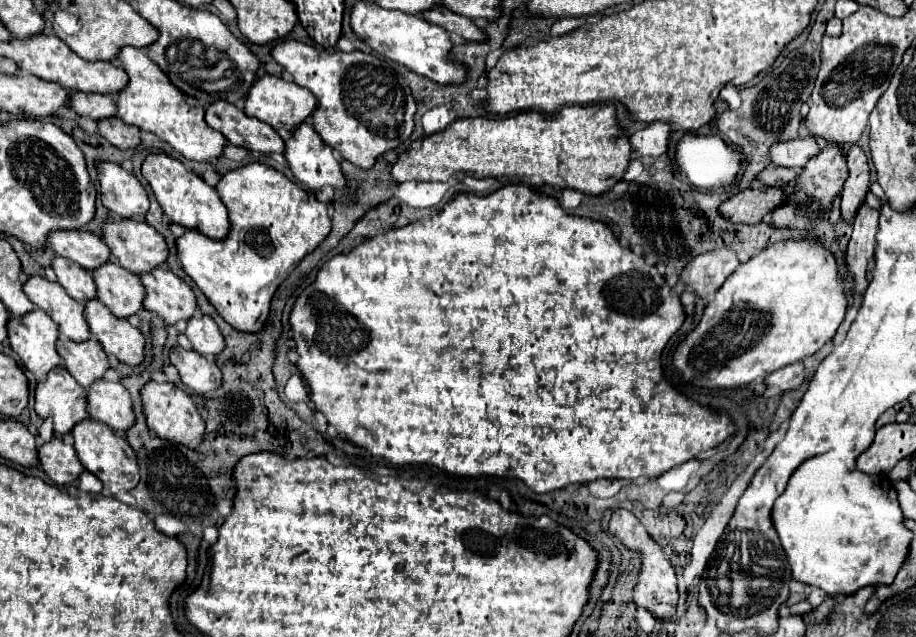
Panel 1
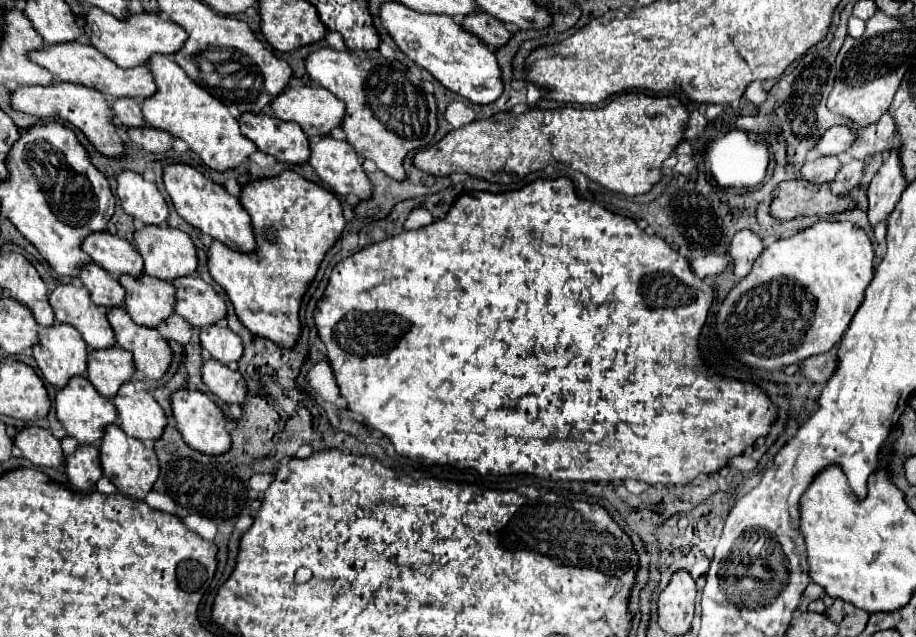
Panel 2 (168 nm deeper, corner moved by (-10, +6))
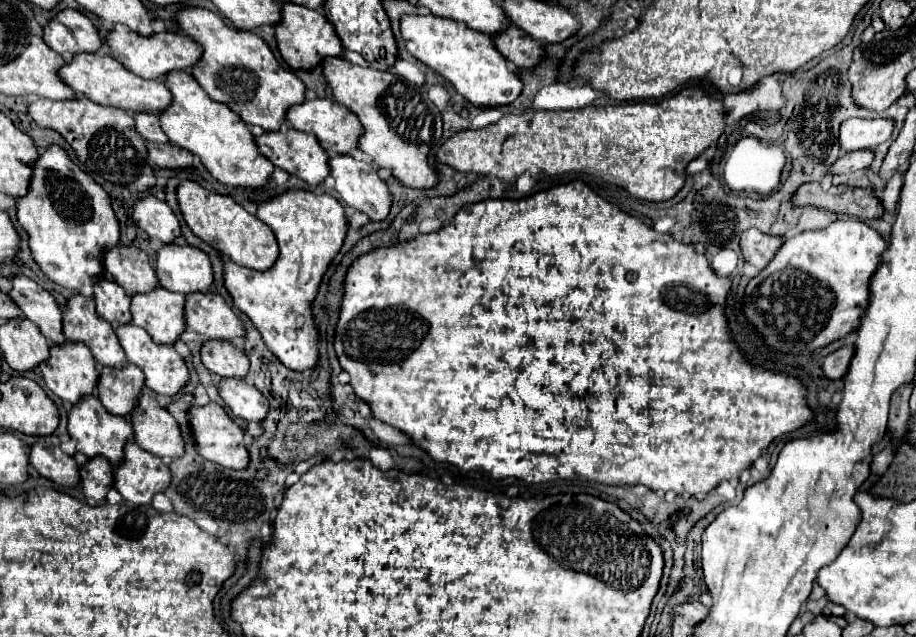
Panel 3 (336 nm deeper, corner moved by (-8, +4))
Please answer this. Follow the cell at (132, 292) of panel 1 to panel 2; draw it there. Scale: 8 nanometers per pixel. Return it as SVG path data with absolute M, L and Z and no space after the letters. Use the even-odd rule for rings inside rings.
M121 274L119 284L125 288L125 310L133 322L155 328L173 314L175 288L171 282L147 274Z

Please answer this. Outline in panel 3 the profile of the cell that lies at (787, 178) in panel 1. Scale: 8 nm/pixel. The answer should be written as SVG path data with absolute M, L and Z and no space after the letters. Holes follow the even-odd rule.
M857 150L857 152L841 154L837 164L833 164L833 174L843 174L843 172L855 172L855 170L869 168L873 158L875 158L873 150Z

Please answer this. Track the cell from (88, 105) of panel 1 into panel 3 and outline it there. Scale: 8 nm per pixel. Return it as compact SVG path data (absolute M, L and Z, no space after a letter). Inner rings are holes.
M149 112L137 116L135 114L135 126L137 132L147 140L147 142L157 142L157 144L167 144L169 138L159 126L159 116L149 116Z

